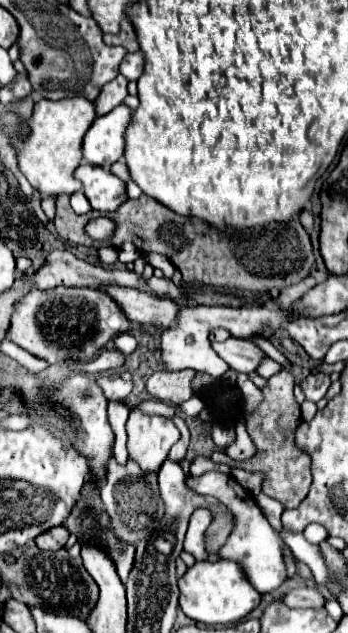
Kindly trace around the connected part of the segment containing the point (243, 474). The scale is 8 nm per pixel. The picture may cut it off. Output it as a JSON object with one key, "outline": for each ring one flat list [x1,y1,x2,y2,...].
{"outline":[[232,469,232,477,234,477,244,489,248,489,252,495,258,495,258,493,260,493,262,475,248,473,248,471,244,471,244,469]]}

